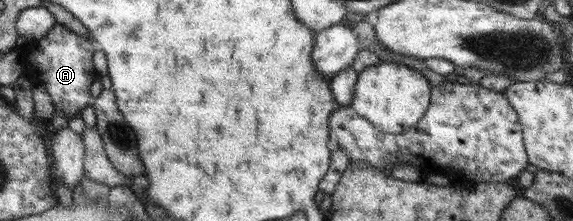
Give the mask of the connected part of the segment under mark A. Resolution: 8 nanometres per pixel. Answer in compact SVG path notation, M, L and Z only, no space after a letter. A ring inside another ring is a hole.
M56 23L42 39L35 41L33 45L24 44L21 48L26 73L34 84L45 86L46 92L52 98L54 111L64 113L68 121L81 114L84 107L92 101L90 85L96 81L96 69L92 65L94 40L92 36L83 36L65 25Z

